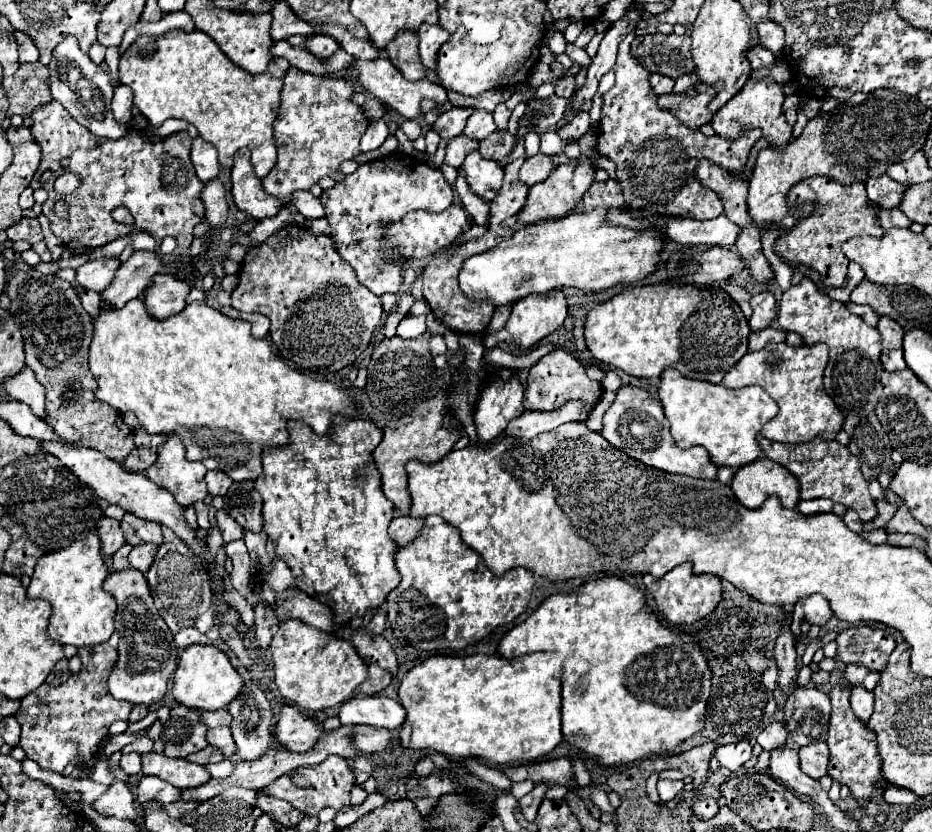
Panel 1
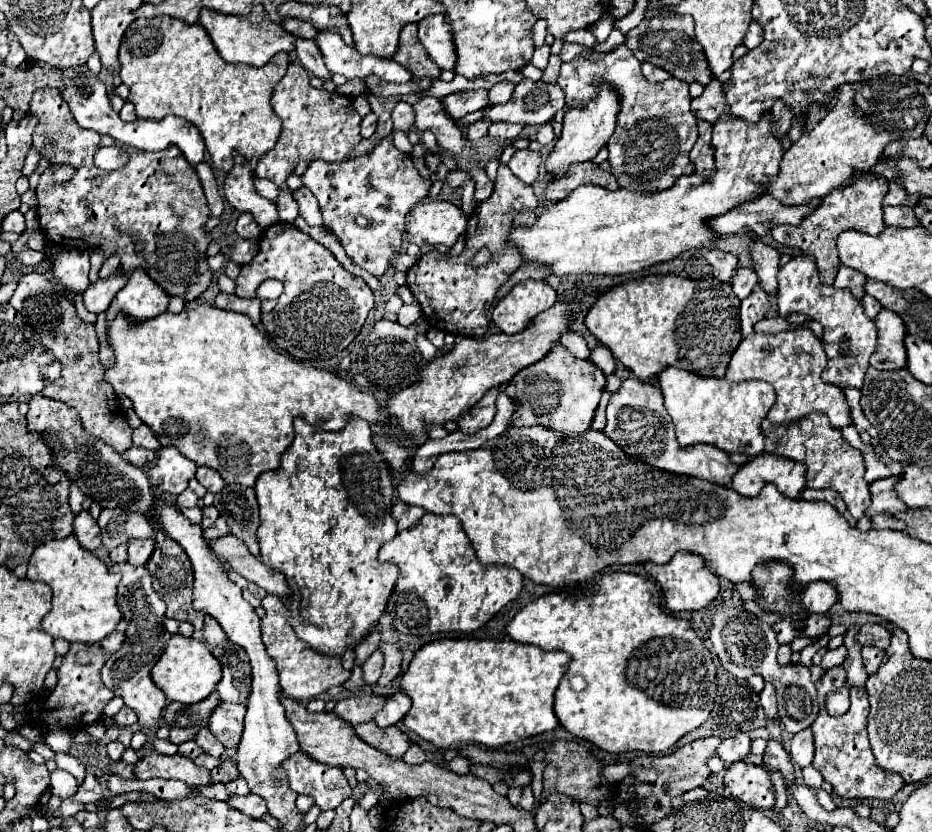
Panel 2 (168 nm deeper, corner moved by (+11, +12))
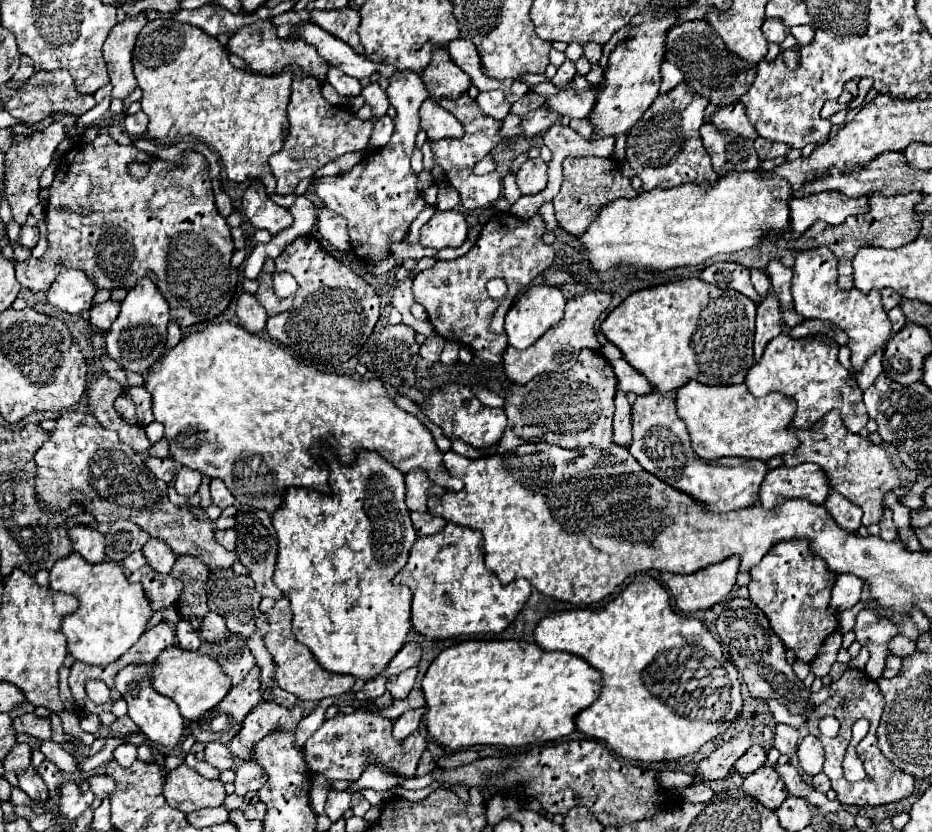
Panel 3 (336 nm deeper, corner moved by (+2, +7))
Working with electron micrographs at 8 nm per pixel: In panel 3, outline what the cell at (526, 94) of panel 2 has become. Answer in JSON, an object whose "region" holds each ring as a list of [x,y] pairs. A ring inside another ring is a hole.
{"region":[[[560,89],[558,93],[554,95],[546,95],[546,101],[544,101],[544,107],[554,111],[558,115],[558,119],[562,117],[586,117],[590,113],[590,107],[594,105],[594,91],[574,91],[574,89]]]}

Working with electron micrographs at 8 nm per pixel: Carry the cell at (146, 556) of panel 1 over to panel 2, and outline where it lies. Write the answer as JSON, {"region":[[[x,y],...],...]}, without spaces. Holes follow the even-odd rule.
{"region":[[[153,538],[131,540],[131,542],[127,542],[127,546],[129,546],[129,564],[133,564],[133,566],[145,566],[145,562],[149,562],[149,558],[153,554],[155,540]]]}

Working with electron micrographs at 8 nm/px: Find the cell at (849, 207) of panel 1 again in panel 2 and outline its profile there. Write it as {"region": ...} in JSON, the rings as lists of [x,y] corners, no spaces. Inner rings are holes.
{"region":[[[871,172],[857,174],[849,180],[845,188],[835,188],[831,194],[827,194],[821,202],[821,206],[799,226],[775,226],[771,230],[771,236],[785,246],[799,248],[803,254],[817,258],[817,268],[821,272],[821,282],[831,286],[835,282],[837,270],[841,266],[839,254],[837,254],[837,236],[845,230],[861,230],[865,234],[877,236],[885,228],[883,222],[883,196],[885,190],[889,190],[889,184],[885,178],[875,178]]]}

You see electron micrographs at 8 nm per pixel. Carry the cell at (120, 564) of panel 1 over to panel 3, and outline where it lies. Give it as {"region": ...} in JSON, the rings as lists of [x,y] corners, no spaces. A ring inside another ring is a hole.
{"region":[[[134,551],[134,553],[130,553],[122,563],[124,563],[124,567],[126,567],[128,571],[136,571],[136,569],[140,569],[140,567],[146,563],[146,559],[144,559],[142,551]]]}

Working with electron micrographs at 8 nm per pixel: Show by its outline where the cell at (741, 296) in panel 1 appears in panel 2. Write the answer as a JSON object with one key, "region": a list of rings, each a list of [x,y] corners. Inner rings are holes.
{"region":[[[739,268],[731,286],[733,286],[735,296],[743,300],[743,298],[747,298],[751,294],[751,290],[753,290],[753,286],[757,282],[759,282],[759,278],[757,278],[757,274],[755,274],[753,268]]]}

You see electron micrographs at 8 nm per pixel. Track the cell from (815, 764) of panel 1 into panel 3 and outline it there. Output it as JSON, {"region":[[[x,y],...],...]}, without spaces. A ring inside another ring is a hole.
{"region":[[[806,735],[802,741],[800,741],[800,747],[798,747],[798,761],[800,761],[800,767],[804,769],[806,775],[816,775],[822,771],[822,765],[824,765],[824,749],[822,749],[822,743],[818,737],[814,735]]]}

